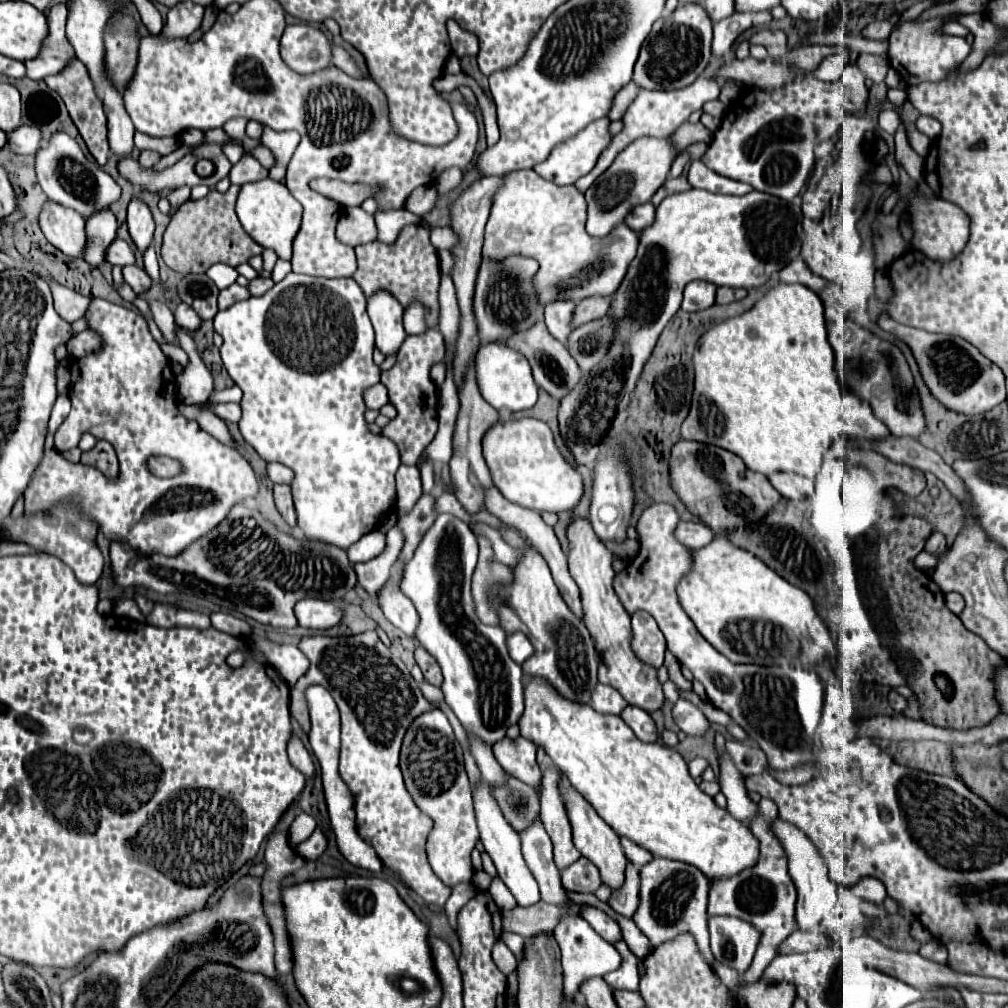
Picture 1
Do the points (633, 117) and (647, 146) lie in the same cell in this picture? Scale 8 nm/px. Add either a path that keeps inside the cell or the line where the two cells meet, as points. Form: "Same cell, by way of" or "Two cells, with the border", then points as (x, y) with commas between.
Two cells, with the border (585, 193), (612, 165), (616, 156), (626, 146), (634, 142), (636, 138), (641, 138), (642, 136), (653, 136), (656, 138), (671, 137)

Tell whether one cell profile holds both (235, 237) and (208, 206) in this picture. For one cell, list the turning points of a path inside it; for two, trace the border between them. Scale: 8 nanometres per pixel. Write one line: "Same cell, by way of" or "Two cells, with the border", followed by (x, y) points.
Same cell, by way of (237, 235)

